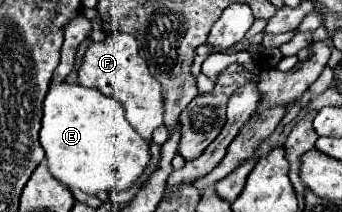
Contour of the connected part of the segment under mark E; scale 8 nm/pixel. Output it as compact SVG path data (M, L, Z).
M65 82L51 84L43 102L43 122L41 122L39 142L43 142L49 172L67 188L77 188L85 194L129 190L139 182L141 174L145 172L151 160L149 140L135 134L117 98L109 98L95 88L85 88L79 84L65 84Z

